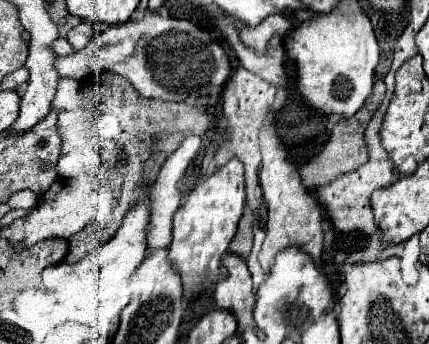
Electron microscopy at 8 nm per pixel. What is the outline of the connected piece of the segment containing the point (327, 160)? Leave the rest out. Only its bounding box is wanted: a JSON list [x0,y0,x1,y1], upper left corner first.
[299,80,385,190]

